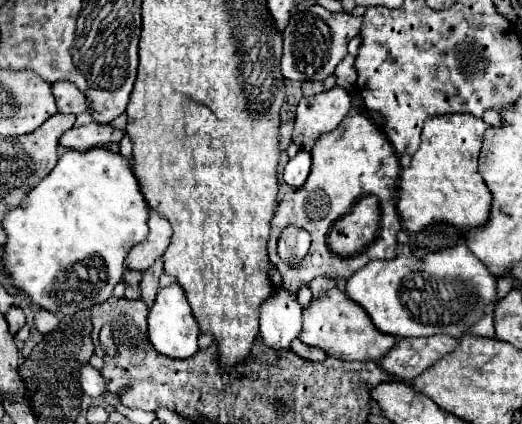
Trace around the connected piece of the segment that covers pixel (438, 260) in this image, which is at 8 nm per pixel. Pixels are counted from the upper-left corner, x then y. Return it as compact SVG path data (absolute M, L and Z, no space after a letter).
M464 242L436 250L424 258L396 256L392 260L368 262L346 282L346 294L370 316L376 330L396 338L406 336L462 336L474 324L484 306L496 298L496 278L472 256Z

